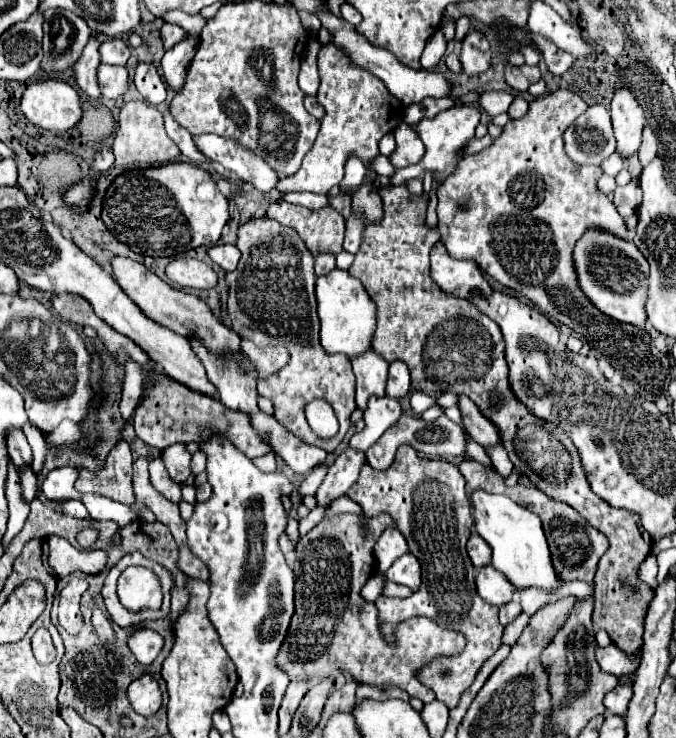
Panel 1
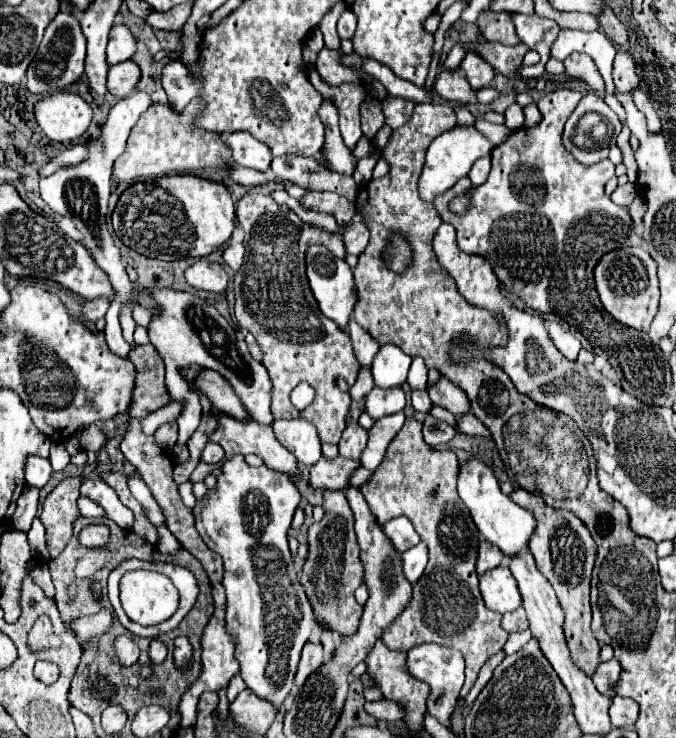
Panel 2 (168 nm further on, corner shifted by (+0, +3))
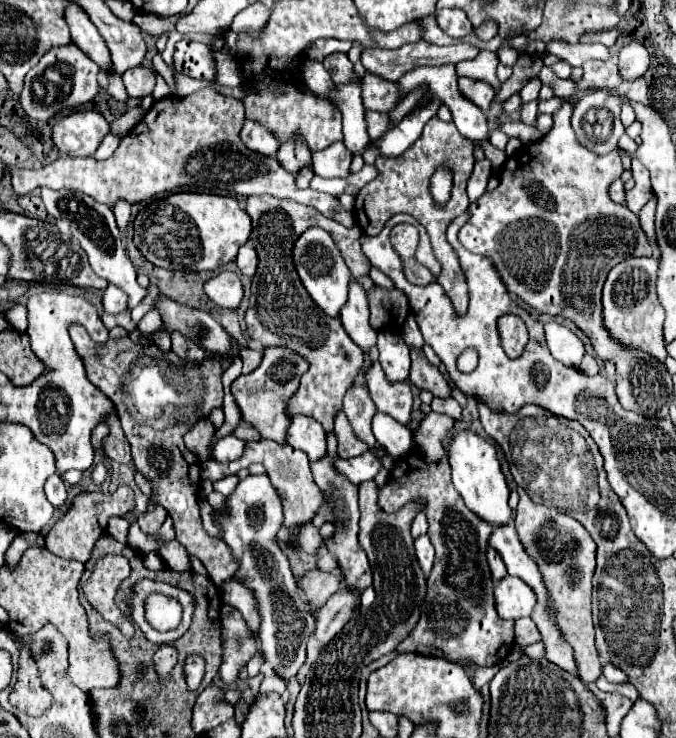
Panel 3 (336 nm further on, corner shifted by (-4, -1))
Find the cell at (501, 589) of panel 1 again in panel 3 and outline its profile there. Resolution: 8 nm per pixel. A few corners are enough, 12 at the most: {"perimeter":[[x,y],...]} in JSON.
{"perimeter":[[508,575],[494,587],[502,619],[530,617],[536,595]]}

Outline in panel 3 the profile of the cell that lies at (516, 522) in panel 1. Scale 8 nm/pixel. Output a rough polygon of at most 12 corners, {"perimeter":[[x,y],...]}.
{"perimeter":[[476,433],[450,441],[452,483],[494,527],[514,511],[496,449]]}

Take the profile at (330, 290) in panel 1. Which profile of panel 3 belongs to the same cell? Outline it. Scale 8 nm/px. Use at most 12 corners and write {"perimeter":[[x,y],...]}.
{"perimeter":[[330,233],[294,243],[298,275],[330,317],[346,305],[350,269]]}

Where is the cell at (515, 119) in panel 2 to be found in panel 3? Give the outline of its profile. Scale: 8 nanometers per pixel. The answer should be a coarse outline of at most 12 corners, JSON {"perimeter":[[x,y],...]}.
{"perimeter":[[538,101],[524,103],[520,121],[534,125],[538,115]]}

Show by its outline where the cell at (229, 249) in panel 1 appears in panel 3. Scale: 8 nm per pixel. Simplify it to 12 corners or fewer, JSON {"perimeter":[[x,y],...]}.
{"perimeter":[[252,243],[242,245],[236,257],[238,269],[252,277],[256,251]]}

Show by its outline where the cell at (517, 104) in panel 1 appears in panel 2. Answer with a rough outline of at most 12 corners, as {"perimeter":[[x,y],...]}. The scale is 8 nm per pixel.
{"perimeter":[[536,103],[524,107],[524,127],[532,127],[542,119]]}

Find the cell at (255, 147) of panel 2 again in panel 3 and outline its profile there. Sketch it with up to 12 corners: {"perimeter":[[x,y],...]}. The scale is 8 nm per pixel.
{"perimeter":[[246,121],[242,143],[254,153],[274,157],[278,141],[262,125]]}

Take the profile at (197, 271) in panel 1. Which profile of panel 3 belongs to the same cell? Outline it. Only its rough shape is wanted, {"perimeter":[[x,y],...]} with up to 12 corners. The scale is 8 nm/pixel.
{"perimeter":[[238,275],[210,277],[204,293],[224,309],[236,309],[244,295]]}

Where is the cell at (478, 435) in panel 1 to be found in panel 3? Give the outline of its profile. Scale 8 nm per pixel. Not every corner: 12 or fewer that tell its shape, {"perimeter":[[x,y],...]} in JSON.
{"perimeter":[[424,353],[412,355],[410,381],[440,399],[452,397],[450,383]]}

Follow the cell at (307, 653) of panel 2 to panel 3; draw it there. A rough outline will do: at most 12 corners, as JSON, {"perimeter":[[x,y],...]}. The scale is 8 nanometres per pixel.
{"perimeter":[[340,589],[318,611],[314,637],[326,645],[352,617],[354,591]]}

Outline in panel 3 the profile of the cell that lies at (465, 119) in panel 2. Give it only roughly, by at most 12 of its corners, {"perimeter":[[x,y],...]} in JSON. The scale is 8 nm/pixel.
{"perimeter":[[476,141],[494,169],[506,161],[506,153],[492,147],[490,141]]}

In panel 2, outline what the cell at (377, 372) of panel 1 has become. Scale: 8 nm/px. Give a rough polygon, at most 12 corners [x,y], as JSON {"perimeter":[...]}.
{"perimeter":[[354,319],[348,323],[354,353],[370,367],[378,341]]}

